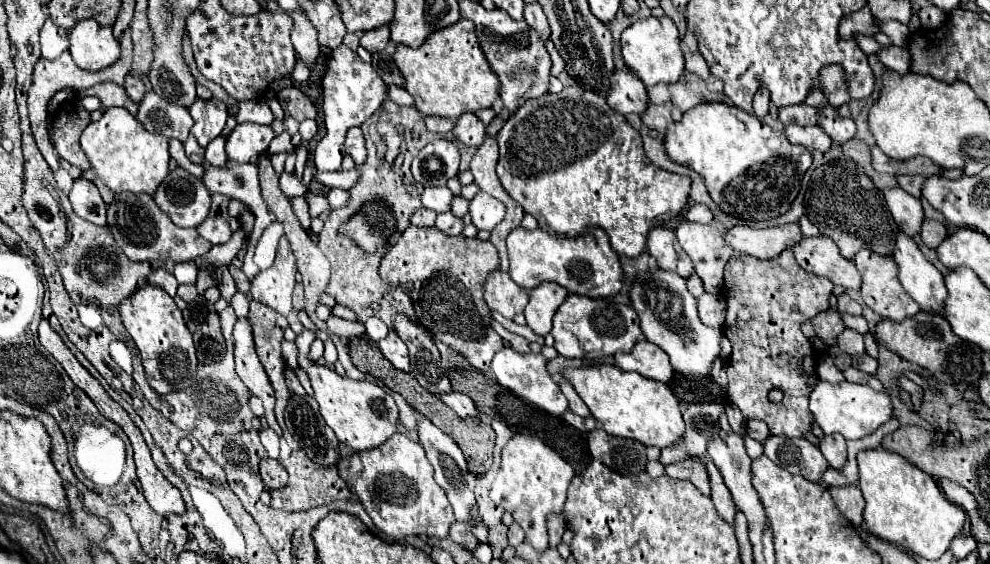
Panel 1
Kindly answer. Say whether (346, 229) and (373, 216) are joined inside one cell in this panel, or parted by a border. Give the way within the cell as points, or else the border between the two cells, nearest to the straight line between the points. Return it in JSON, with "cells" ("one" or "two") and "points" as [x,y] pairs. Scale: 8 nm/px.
{"cells":"one","points":[[359,221]]}

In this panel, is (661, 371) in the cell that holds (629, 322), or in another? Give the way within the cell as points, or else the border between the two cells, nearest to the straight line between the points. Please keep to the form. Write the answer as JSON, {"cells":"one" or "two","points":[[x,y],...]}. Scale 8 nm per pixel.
{"cells":"two","points":[[614,356],[618,352],[629,352],[637,341],[640,341],[642,338],[644,338]]}

